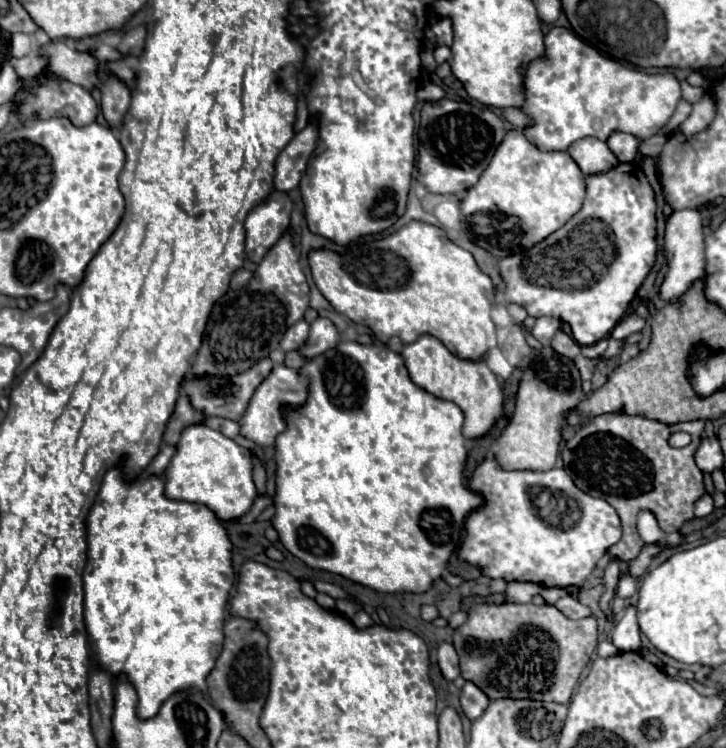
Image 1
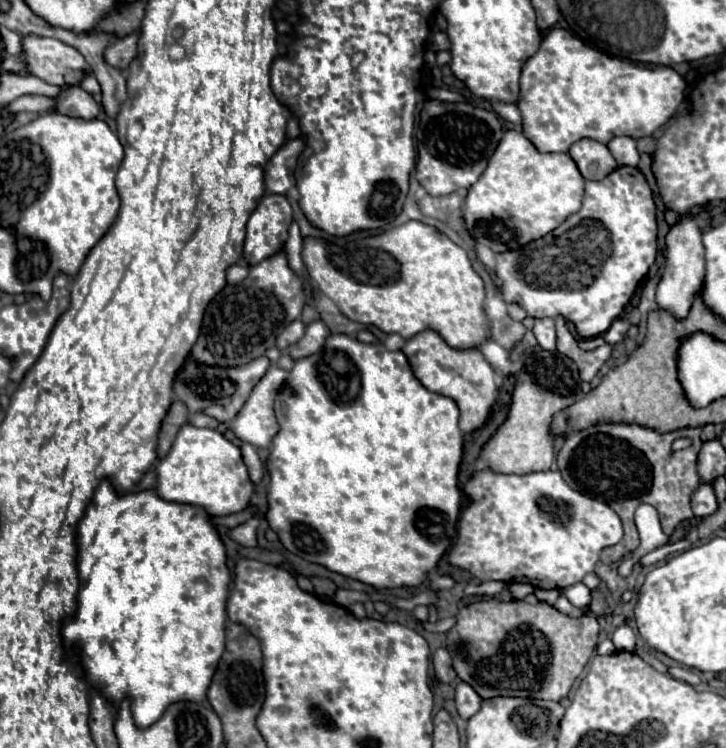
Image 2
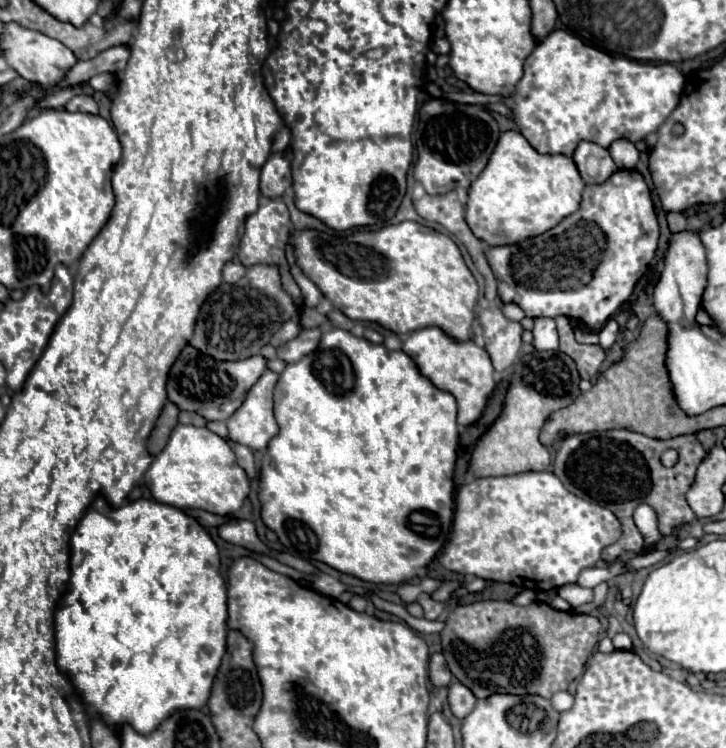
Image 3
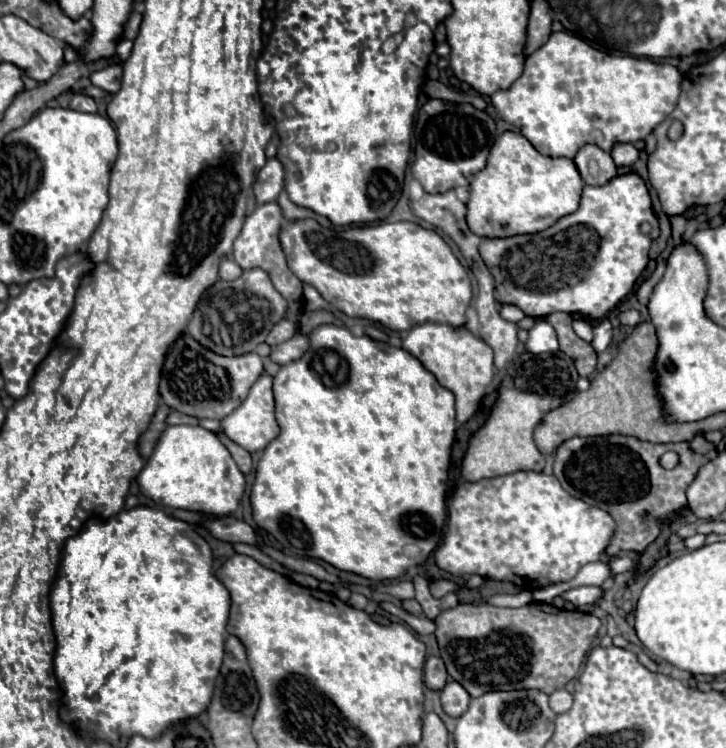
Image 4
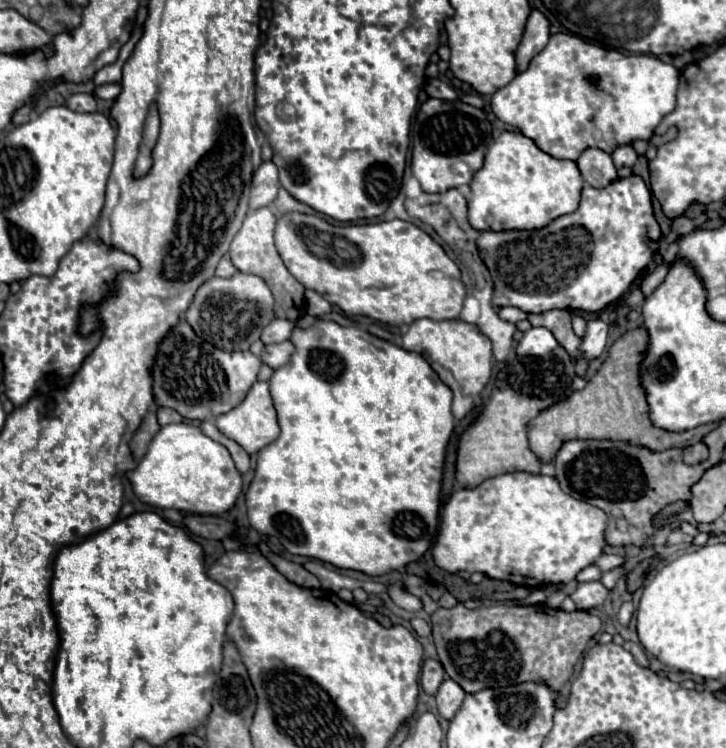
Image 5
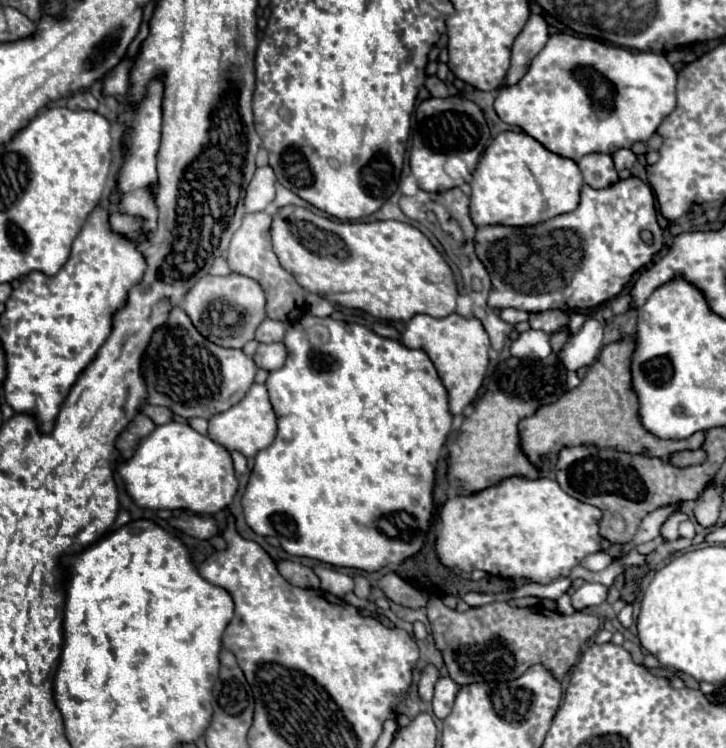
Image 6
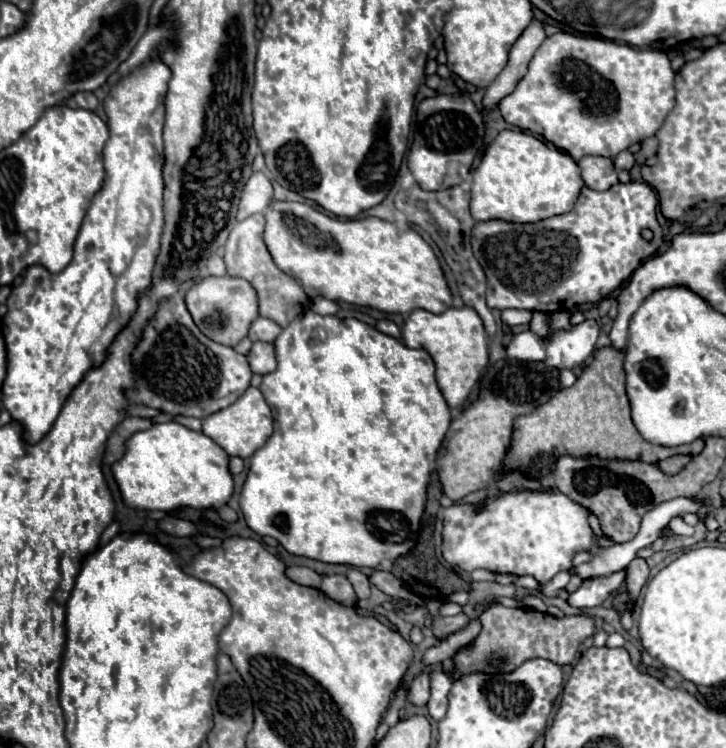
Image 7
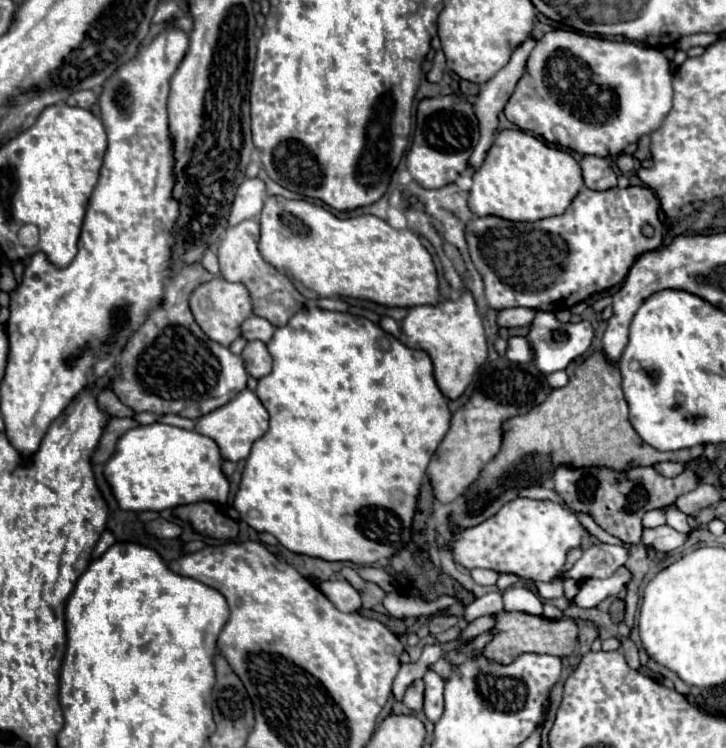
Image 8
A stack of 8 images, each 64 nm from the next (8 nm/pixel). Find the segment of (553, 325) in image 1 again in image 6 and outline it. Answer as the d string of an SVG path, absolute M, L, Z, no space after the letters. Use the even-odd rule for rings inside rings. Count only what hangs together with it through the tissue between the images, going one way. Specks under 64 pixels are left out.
M528 330L528 332L522 332L518 336L518 340L512 342L510 346L510 352L512 356L516 358L532 358L532 360L542 360L546 358L552 348L550 348L550 336L542 330Z

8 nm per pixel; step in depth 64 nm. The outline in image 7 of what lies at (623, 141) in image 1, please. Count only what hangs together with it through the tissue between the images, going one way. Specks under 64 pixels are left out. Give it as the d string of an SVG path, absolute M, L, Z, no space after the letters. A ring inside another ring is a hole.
M628 150L620 152L618 156L614 156L614 166L616 166L616 170L630 170L634 164L635 158Z

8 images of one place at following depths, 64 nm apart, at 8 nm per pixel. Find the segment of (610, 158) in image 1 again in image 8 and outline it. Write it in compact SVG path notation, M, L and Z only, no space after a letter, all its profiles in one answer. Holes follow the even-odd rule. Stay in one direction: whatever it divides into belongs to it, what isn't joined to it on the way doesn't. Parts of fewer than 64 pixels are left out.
M584 156L580 160L580 168L584 174L584 184L590 190L608 190L616 186L616 174L610 166L610 160L598 156Z

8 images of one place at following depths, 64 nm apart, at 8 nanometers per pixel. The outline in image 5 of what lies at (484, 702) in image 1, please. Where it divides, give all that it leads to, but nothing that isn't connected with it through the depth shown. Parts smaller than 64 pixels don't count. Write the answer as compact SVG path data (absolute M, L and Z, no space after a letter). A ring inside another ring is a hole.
M450 678L444 680L442 686L438 688L438 694L436 694L440 716L452 720L454 712L458 712L464 698L466 698L466 692L454 680L450 680Z

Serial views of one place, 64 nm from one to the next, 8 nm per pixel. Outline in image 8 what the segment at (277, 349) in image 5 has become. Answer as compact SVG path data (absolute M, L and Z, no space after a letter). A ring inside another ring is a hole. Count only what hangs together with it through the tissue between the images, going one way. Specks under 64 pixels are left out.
M260 340L248 342L248 346L242 352L242 358L244 358L246 370L248 370L250 376L262 378L262 376L270 374L272 356L270 356L270 352L268 352L268 348L266 348L264 342L260 342Z

